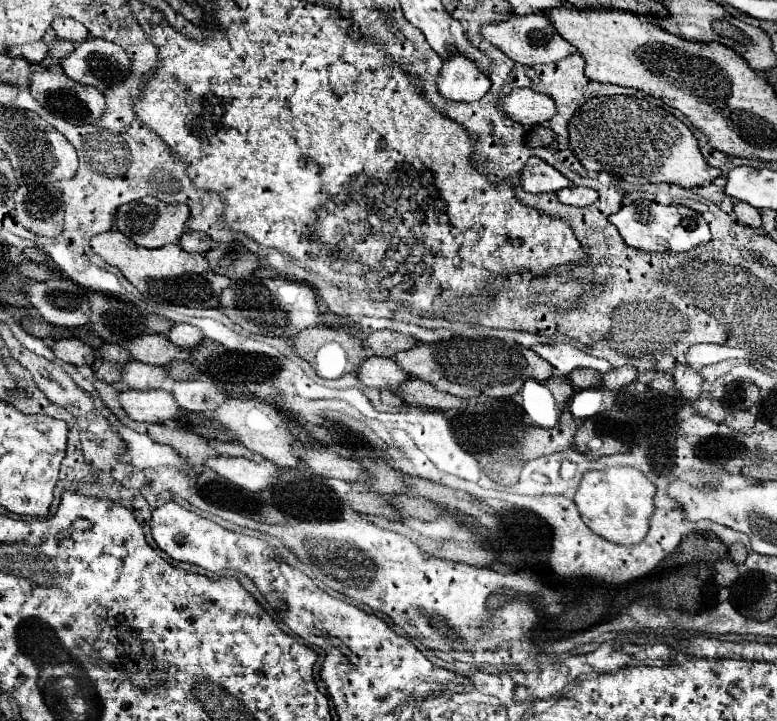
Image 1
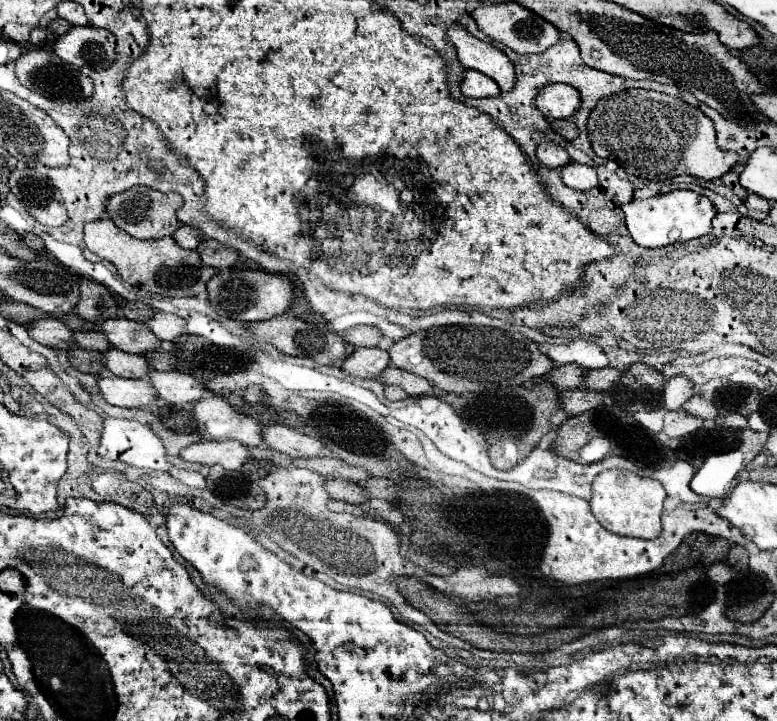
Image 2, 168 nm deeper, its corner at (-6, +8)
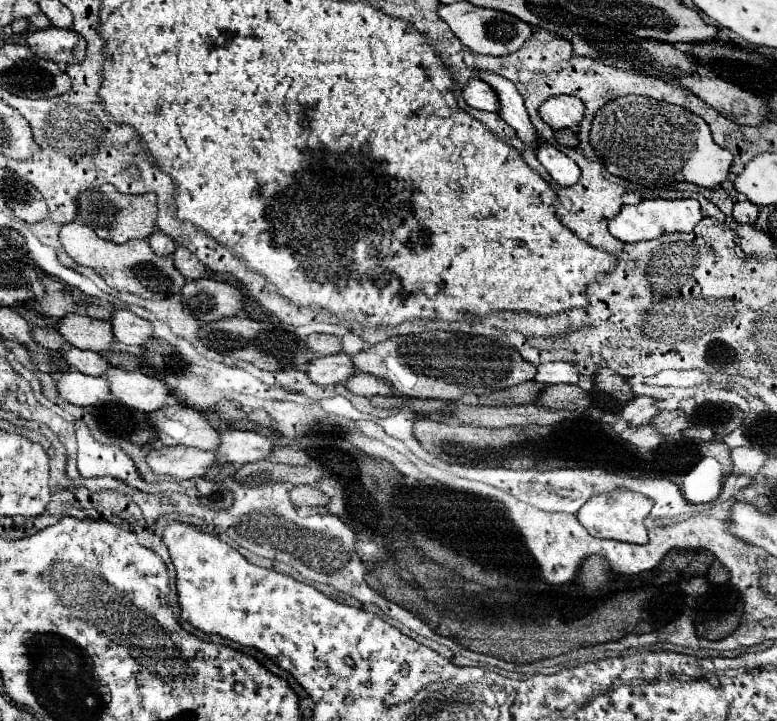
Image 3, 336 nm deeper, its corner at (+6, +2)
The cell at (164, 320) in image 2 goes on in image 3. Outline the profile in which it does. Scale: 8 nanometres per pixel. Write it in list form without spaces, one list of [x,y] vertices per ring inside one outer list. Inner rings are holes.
[[[116,309],[110,317],[114,341],[124,345],[142,345],[152,337],[152,327],[146,319],[140,319],[128,309]]]

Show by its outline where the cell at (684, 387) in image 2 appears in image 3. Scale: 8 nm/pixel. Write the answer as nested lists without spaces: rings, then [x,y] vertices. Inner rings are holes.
[[[634,397],[632,401],[628,401],[624,405],[624,409],[620,413],[616,413],[618,421],[626,421],[630,425],[646,425],[652,415],[656,415],[658,407],[656,407],[656,401],[650,399],[650,397]]]

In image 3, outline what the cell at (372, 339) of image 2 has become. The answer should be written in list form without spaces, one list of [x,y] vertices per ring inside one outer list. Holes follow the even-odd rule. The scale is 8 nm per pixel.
[[[310,335],[306,339],[306,347],[314,355],[330,355],[340,351],[340,341],[332,335]]]

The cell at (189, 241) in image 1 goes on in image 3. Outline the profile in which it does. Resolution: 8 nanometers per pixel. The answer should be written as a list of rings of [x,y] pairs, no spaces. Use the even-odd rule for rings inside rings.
[[[154,231],[148,237],[148,243],[150,243],[150,247],[152,247],[152,251],[156,255],[170,255],[176,249],[176,245],[172,243],[172,239],[168,235],[164,235],[162,231]]]

